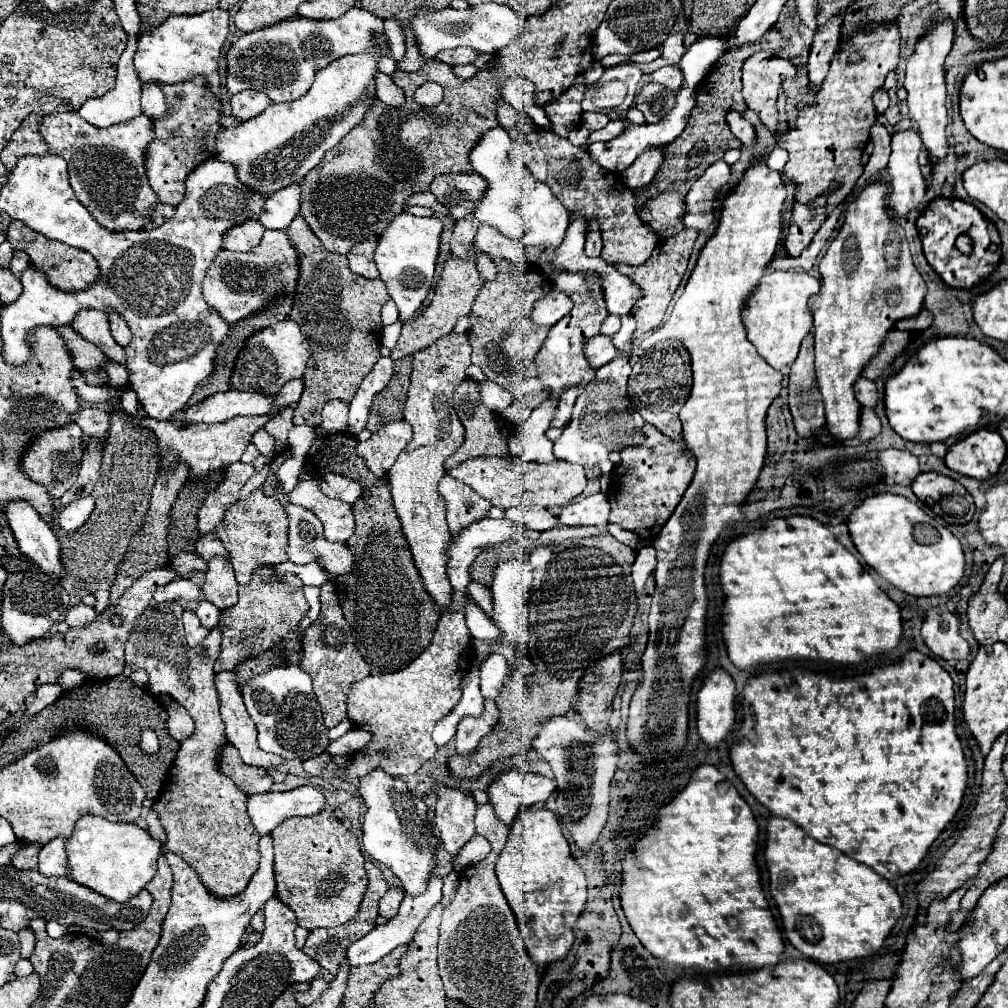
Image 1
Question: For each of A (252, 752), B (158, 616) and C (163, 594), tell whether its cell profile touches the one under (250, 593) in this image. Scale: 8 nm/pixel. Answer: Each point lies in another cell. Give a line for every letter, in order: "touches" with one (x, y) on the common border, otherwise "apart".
A: touches (224, 670)
B: touches (219, 647)
C: apart

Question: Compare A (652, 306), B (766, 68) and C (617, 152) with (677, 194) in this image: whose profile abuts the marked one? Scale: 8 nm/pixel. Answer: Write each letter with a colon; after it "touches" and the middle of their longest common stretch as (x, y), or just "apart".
A: touches (673, 234)
B: touches (741, 73)
C: touches (686, 123)

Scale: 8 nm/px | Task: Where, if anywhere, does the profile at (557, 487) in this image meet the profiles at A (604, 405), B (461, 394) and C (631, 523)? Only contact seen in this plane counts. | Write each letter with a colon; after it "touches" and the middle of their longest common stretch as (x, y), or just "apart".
A: touches (570, 462)
B: touches (477, 456)
C: apart

